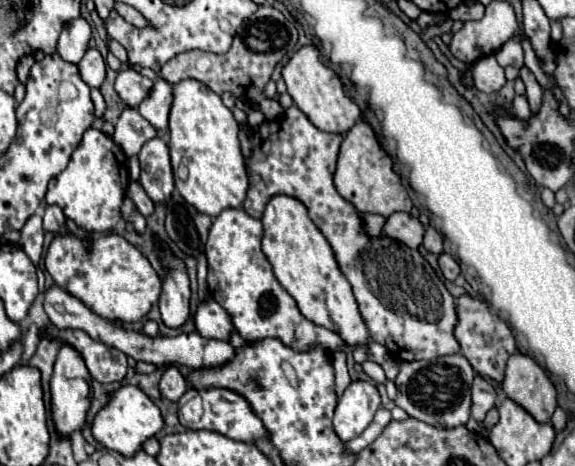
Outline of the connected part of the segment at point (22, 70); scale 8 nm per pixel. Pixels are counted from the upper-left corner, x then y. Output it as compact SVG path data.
M32 55L24 56L19 61L17 68L16 68L18 80L24 85L28 79L30 69L33 66L33 58L32 57L33 57Z

